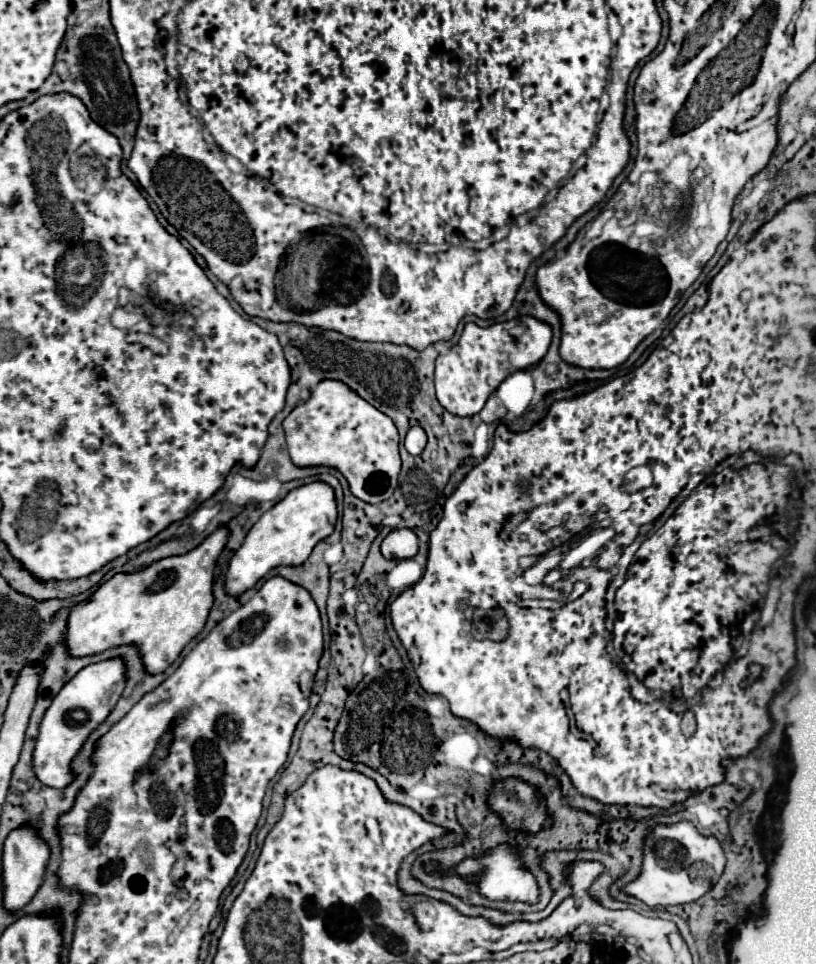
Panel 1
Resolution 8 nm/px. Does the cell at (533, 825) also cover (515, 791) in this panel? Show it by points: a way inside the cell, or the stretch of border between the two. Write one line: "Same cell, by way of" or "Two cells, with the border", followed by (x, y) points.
Same cell, by way of (521, 809)

